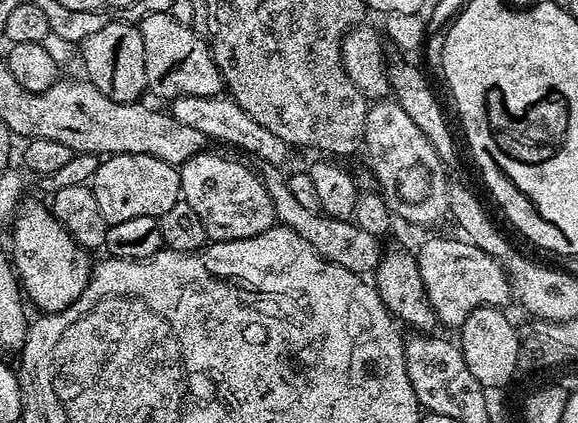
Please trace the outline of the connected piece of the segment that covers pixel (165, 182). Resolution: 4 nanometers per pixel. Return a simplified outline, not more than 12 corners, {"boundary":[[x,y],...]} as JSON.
{"boundary":[[111,155],[92,177],[107,224],[161,217],[180,201],[179,168]]}

